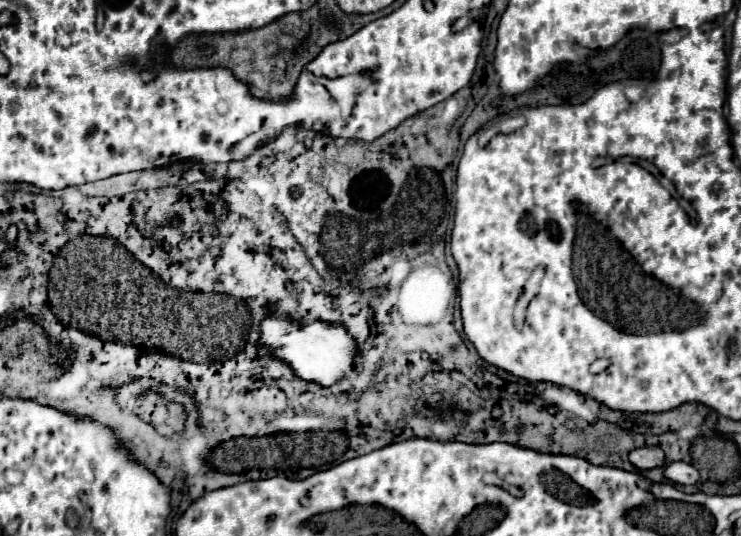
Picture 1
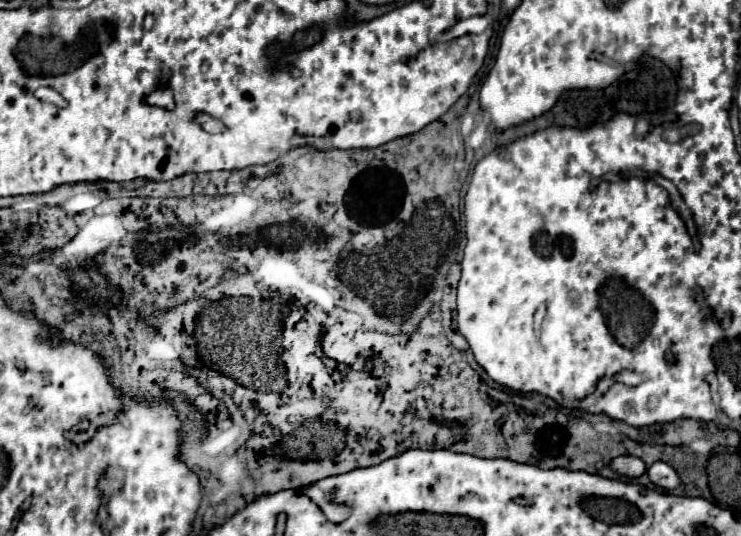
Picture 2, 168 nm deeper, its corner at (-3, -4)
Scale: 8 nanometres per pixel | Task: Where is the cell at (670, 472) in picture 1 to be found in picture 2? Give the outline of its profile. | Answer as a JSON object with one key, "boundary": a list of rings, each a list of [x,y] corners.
{"boundary":[[[655,462],[647,470],[647,474],[649,474],[649,478],[651,478],[653,484],[657,484],[657,486],[661,486],[665,490],[673,490],[673,488],[677,488],[681,484],[679,474],[669,464],[665,464],[665,462]]]}

